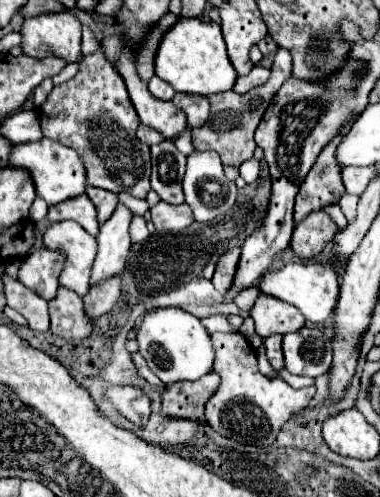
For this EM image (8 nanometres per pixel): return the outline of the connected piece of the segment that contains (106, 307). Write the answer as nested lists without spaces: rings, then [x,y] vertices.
[[[120,278],[114,280],[102,280],[102,284],[96,284],[90,288],[90,292],[82,298],[84,310],[90,318],[98,318],[106,312],[110,312],[120,298]]]

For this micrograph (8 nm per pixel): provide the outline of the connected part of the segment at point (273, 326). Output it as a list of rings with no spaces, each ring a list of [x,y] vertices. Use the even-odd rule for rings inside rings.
[[[260,294],[256,298],[250,316],[254,318],[256,332],[262,338],[268,338],[272,334],[288,334],[306,324],[306,318],[294,306],[266,294]]]

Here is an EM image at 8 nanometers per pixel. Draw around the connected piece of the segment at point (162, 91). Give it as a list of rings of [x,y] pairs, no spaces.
[[[154,76],[150,82],[148,82],[148,90],[152,96],[160,98],[160,100],[170,100],[174,96],[174,88],[170,84],[166,84],[164,80],[160,80],[158,76]]]

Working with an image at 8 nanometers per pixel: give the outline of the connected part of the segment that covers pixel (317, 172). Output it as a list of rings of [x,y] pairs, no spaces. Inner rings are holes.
[[[342,132],[334,138],[334,142],[326,144],[324,152],[314,162],[314,168],[302,182],[294,204],[294,222],[304,220],[314,210],[322,210],[328,204],[336,204],[344,194],[340,168],[338,164],[334,164],[334,148],[338,146],[340,138]]]

